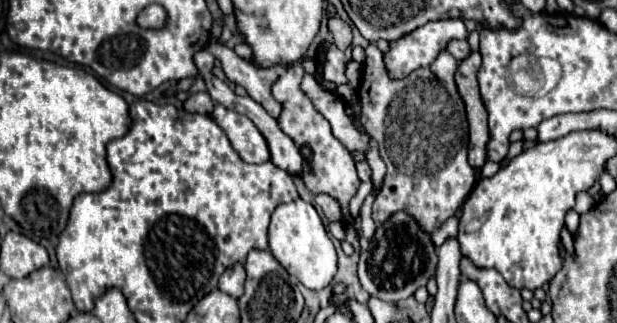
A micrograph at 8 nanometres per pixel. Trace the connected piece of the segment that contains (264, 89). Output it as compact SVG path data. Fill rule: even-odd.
M211 40L207 50L221 60L221 66L231 82L241 84L247 94L267 110L267 114L279 118L283 106L271 96L271 86L277 80L275 68L255 68L251 62L239 58L233 50L221 46L217 40Z

